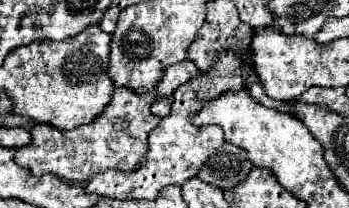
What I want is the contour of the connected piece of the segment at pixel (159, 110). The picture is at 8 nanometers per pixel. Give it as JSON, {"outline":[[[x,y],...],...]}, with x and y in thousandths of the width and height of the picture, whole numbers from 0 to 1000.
{"outline":[[[493,466],[447,476],[447,486],[436,495],[436,543],[441,543],[441,553],[470,563],[470,553],[481,553],[481,543],[487,543],[487,514],[493,514]]]}

